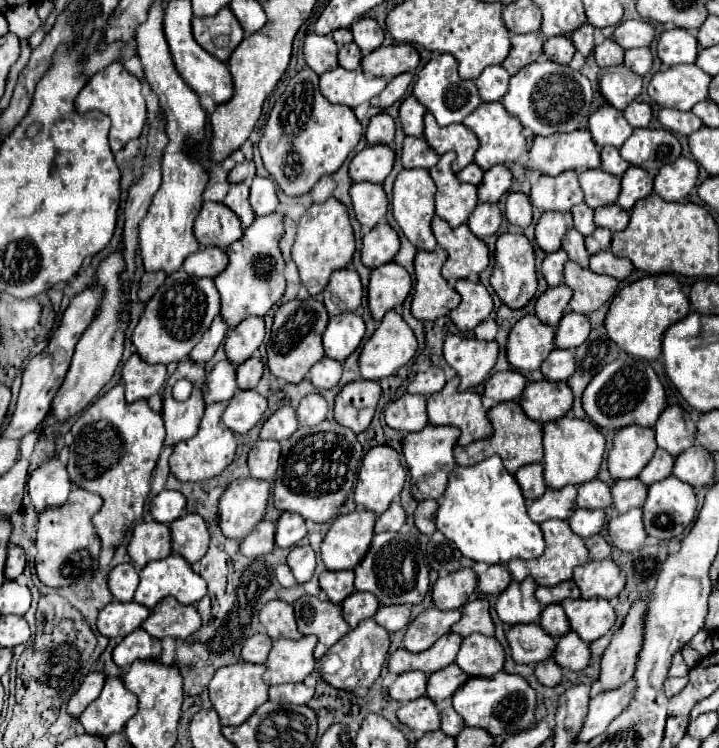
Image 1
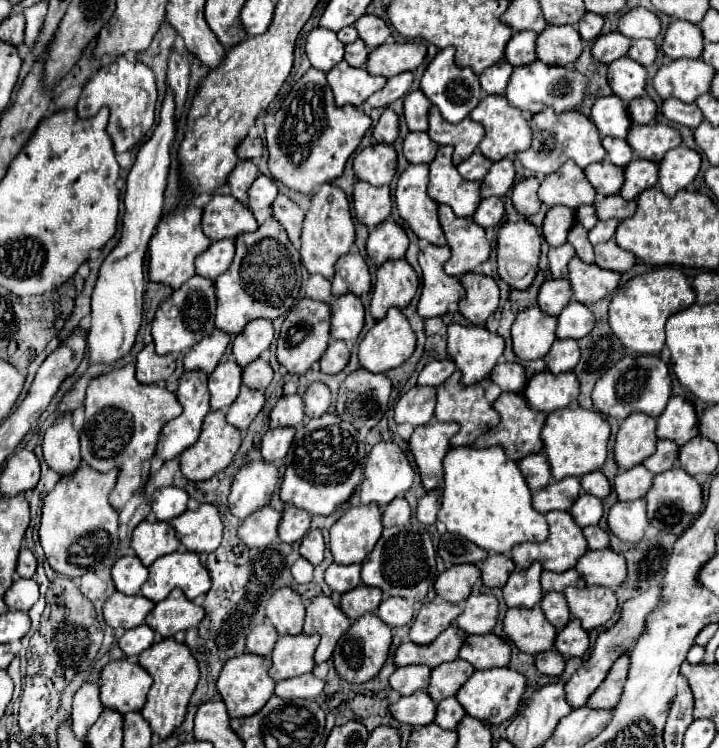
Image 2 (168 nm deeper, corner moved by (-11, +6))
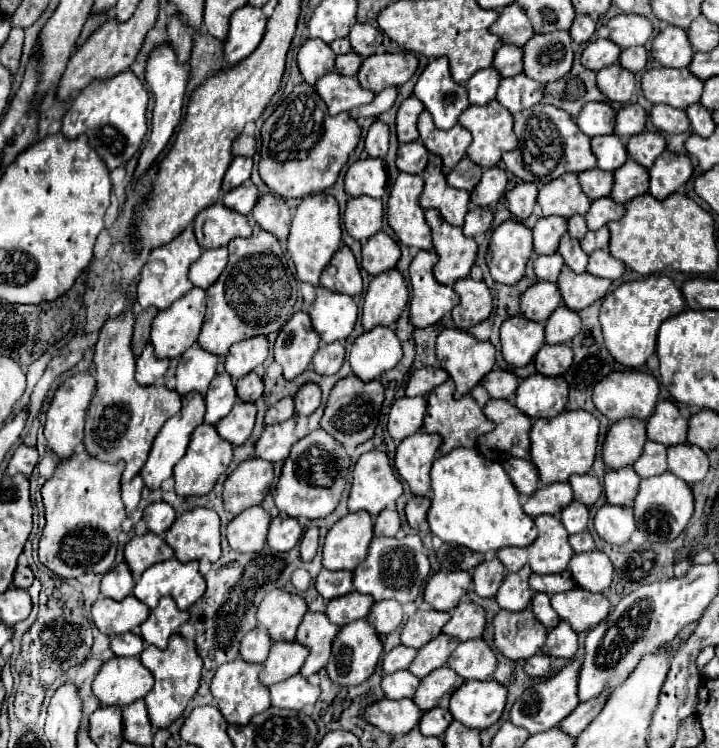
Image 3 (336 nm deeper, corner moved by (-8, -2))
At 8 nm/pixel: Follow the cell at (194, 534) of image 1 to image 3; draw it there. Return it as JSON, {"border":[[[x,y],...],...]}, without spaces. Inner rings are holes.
{"border":[[[194,508],[174,520],[166,532],[166,544],[180,562],[220,558],[220,518],[214,510]]]}

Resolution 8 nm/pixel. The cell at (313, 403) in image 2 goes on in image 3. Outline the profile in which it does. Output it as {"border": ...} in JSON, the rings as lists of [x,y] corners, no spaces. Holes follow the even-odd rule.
{"border":[[[314,382],[300,386],[300,390],[296,392],[296,398],[294,398],[294,404],[296,404],[296,412],[300,416],[310,416],[320,406],[320,386]]]}

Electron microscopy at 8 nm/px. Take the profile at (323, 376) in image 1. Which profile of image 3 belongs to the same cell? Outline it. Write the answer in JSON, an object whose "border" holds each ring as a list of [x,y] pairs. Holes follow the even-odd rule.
{"border":[[[340,342],[320,344],[312,358],[312,368],[318,374],[336,374],[344,362],[344,346]]]}

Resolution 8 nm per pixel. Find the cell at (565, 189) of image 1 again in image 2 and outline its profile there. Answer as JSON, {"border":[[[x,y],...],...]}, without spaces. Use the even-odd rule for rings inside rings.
{"border":[[[565,162],[559,170],[547,174],[539,186],[539,200],[547,206],[563,204],[577,208],[595,200],[595,190],[585,172],[575,162]]]}

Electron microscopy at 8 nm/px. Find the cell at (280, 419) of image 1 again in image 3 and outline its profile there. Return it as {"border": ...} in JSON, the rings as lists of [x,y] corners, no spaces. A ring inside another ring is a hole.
{"border":[[[286,396],[286,398],[280,398],[276,404],[268,406],[266,416],[264,416],[264,422],[266,424],[284,422],[284,420],[292,418],[292,414],[294,414],[294,400],[292,400],[292,396]]]}

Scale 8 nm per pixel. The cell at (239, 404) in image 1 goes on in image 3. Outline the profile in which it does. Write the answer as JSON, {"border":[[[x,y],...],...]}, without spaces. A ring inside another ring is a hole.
{"border":[[[236,402],[236,406],[230,410],[230,414],[224,416],[216,424],[216,432],[220,434],[220,438],[228,440],[232,446],[240,446],[248,440],[252,428],[254,428],[254,420],[256,420],[256,406],[250,402],[248,404]]]}

